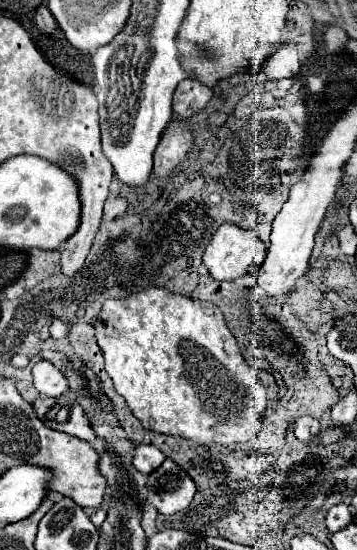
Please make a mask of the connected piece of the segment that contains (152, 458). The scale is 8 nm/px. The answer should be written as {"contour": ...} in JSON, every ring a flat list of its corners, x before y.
{"contour":[[137,445,135,447,135,455,133,455,133,467,139,471,139,473,145,473,149,475,151,471,155,471,161,463,165,461,165,455,151,447,151,445]]}

